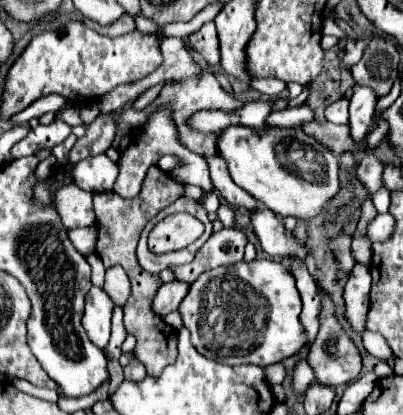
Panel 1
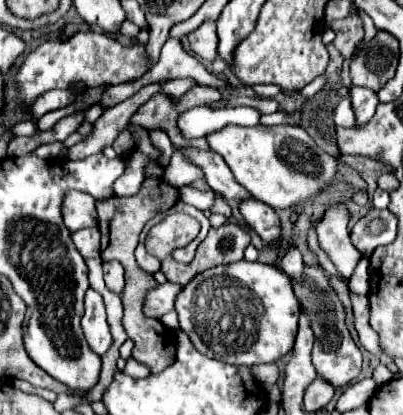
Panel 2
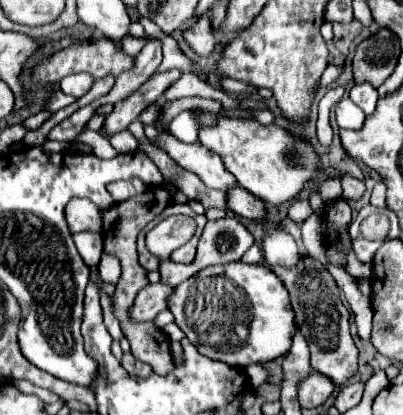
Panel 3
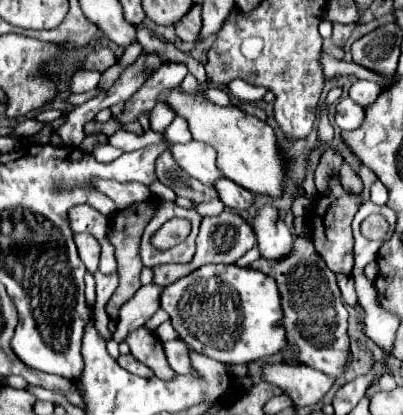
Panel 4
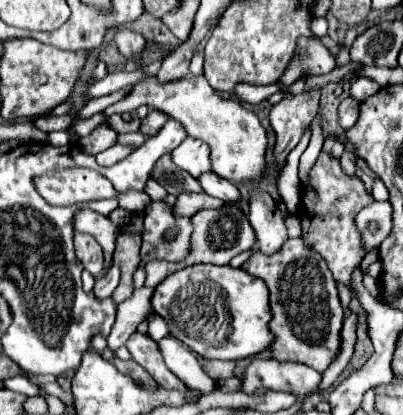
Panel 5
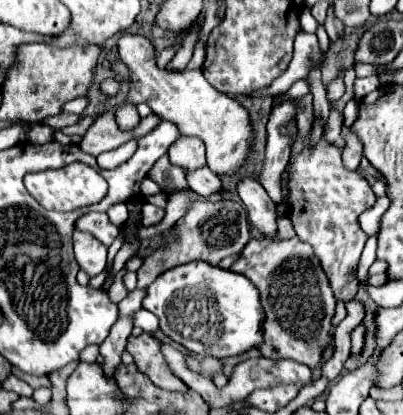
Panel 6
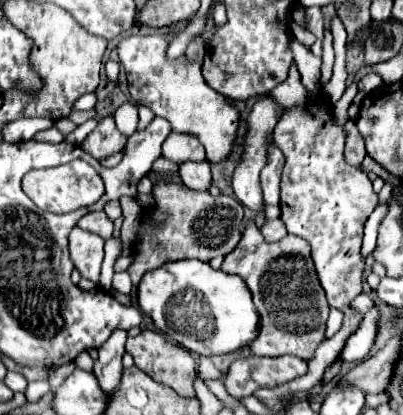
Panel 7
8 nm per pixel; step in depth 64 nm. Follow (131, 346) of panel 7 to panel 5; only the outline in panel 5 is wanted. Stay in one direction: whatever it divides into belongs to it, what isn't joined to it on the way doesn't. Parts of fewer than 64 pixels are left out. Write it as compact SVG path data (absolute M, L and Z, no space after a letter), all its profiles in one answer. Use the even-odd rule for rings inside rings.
M132 334L126 342L126 348L130 350L132 358L142 368L146 368L158 384L164 384L166 388L180 388L182 380L166 368L158 344L148 334ZM209 360L206 370L207 375L213 380L227 379L234 377L234 369L236 363L234 361L222 361L222 360Z

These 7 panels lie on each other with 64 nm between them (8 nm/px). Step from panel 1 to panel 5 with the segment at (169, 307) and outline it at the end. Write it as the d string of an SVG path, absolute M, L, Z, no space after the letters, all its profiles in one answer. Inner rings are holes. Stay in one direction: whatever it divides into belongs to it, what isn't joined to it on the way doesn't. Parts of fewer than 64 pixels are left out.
M140 288L140 290L134 290L134 294L128 300L118 304L116 322L108 336L108 348L118 350L120 346L126 344L128 336L136 332L138 324L144 322L144 318L152 312L152 302L150 302L152 294L154 294L154 288Z

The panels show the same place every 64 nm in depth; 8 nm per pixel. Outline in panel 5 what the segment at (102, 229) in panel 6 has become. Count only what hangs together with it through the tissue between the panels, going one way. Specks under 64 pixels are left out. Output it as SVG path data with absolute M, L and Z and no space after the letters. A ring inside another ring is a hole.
M82 208L74 212L74 230L92 234L104 250L104 268L110 268L112 254L114 254L114 240L116 240L116 226L102 214Z

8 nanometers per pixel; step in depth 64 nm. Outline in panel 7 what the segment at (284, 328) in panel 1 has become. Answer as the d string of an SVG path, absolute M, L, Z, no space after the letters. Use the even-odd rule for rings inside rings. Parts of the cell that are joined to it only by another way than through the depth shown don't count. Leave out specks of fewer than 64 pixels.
M178 260L172 264L164 264L164 268L158 268L156 272L148 272L148 276L144 276L138 286L138 308L152 318L154 326L162 334L200 356L236 352L248 346L258 336L260 316L246 282L240 276L226 274L224 270L214 270L208 262L202 260Z

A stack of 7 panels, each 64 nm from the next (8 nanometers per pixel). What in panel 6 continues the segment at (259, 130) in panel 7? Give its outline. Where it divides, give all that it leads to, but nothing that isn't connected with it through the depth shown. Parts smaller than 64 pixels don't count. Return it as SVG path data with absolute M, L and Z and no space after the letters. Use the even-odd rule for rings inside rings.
M244 178L238 184L238 194L248 210L250 224L268 240L278 238L278 212L276 204L270 200L266 190L252 178Z

